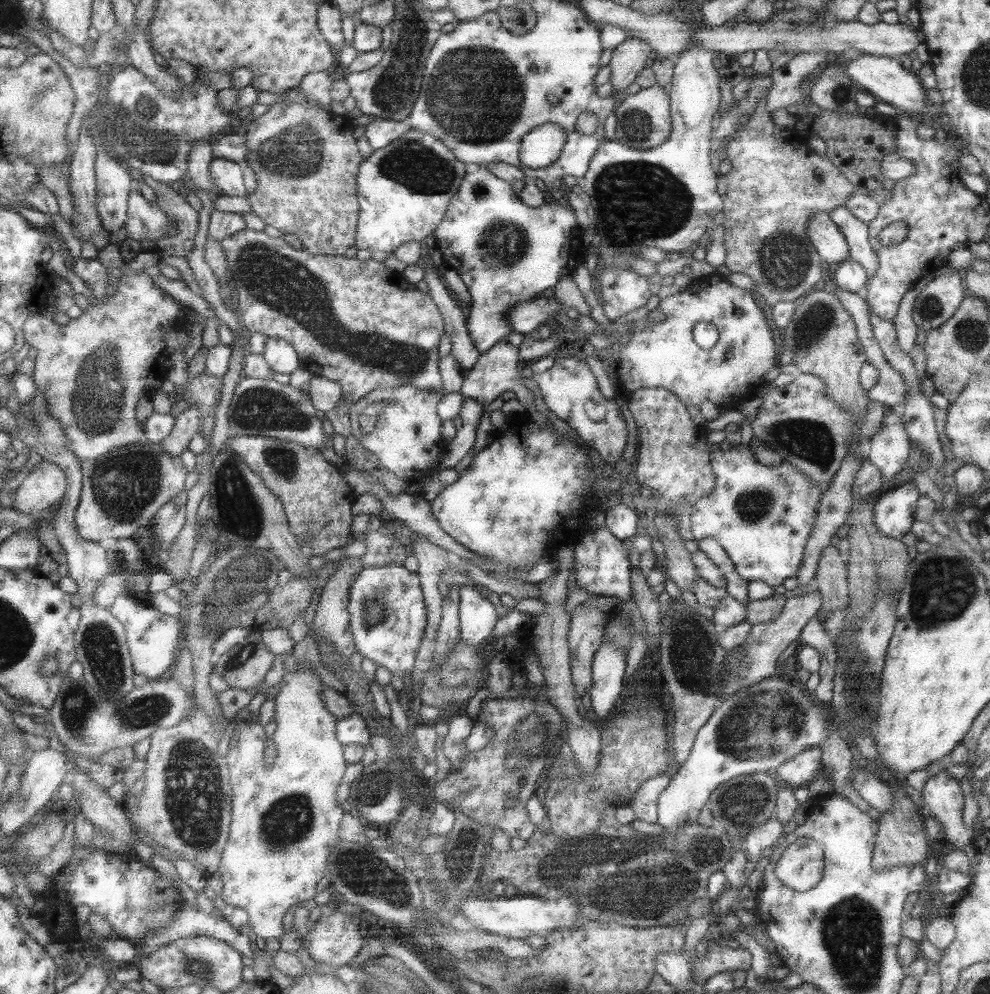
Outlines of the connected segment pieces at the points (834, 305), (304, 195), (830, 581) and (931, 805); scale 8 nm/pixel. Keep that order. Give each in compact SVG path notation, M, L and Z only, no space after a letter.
M815 290L808 292L802 297L794 300L794 312L787 326L782 328L781 342L783 349L793 353L793 364L797 373L812 374L823 383L825 396L832 400L839 408L845 412L850 412L854 418L866 414L866 406L870 401L866 395L866 390L858 383L859 371L865 363L865 353L863 347L857 339L854 322L850 314L839 304L835 295L829 292Z
M291 89L286 92L286 99L284 103L274 103L267 110L266 113L257 117L247 126L247 154L246 161L248 165L255 171L258 185L256 191L250 196L252 212L260 217L263 222L273 228L277 228L282 234L293 234L303 246L303 251L308 251L313 254L321 254L325 256L344 256L345 252L351 247L356 247L357 226L359 223L359 198L358 198L358 174L362 164L369 158L363 156L359 152L359 142L355 136L355 127L353 124L353 115L344 114L336 115L326 106L320 106L307 100L305 96L300 93L299 89Z
M825 545L818 558L818 563L814 572L813 580L809 583L809 588L817 591L821 597L821 608L817 611L816 617L823 622L827 614L845 608L848 604L848 588L846 583L846 565L836 547Z
M943 770L929 776L919 793L923 815L928 814L943 828L945 843L949 842L953 848L969 851L972 845L972 828L963 826L961 820L963 799L957 781Z

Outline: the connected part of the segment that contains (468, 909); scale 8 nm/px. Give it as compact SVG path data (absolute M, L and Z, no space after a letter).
M516 895L510 898L497 896L495 899L481 899L480 897L470 896L461 905L461 912L471 922L475 922L475 926L479 926L481 930L489 934L524 940L527 936L545 937L556 928L568 929L577 920L577 906L577 902L570 898L547 900Z

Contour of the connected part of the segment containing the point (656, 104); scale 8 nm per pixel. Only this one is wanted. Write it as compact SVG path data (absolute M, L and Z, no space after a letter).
M657 83L627 95L613 111L616 116L613 139L623 146L635 150L649 150L663 144L670 135L668 91Z

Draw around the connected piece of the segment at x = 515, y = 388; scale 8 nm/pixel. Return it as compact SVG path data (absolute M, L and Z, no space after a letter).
M511 331L507 336L503 336L492 349L480 354L477 366L466 374L462 384L461 391L466 398L474 398L479 401L481 406L486 406L486 404L488 405L492 400L495 400L497 396L503 394L505 390L511 390L511 392L514 392L519 404L527 408L535 406L531 391L521 383L521 364L517 359L518 350L524 337L525 335L519 334L519 332Z

